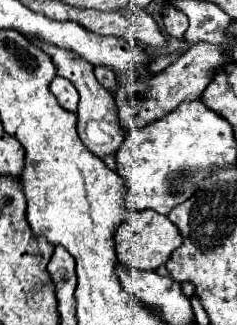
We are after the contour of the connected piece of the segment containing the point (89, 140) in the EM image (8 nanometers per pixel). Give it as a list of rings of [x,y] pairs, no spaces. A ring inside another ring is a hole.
[[[26,36],[28,42],[32,42],[34,46],[38,46],[44,54],[50,56],[50,60],[54,62],[56,70],[60,76],[68,78],[78,94],[80,94],[80,102],[78,102],[78,136],[82,140],[82,144],[92,152],[96,154],[98,158],[104,158],[108,154],[116,154],[116,150],[120,148],[120,144],[124,142],[124,130],[120,130],[120,122],[116,122],[116,104],[112,102],[112,94],[108,90],[104,90],[100,86],[100,82],[96,82],[92,70],[94,66],[90,62],[86,62],[84,58],[78,58],[76,52],[68,52],[68,50],[62,50],[58,46],[50,46],[46,42],[40,42],[38,38],[32,38],[32,36]]]

